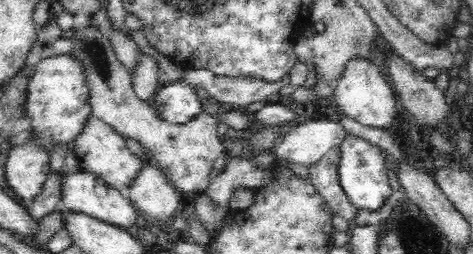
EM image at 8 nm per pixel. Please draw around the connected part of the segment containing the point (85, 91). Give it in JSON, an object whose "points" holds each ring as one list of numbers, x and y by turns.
{"points":[[70,50,60,56,49,56,40,60,28,84,28,102,26,111,32,125,32,136,46,136,50,144,72,145,82,132,88,118,92,116,90,89,87,85,87,70,79,58]]}

